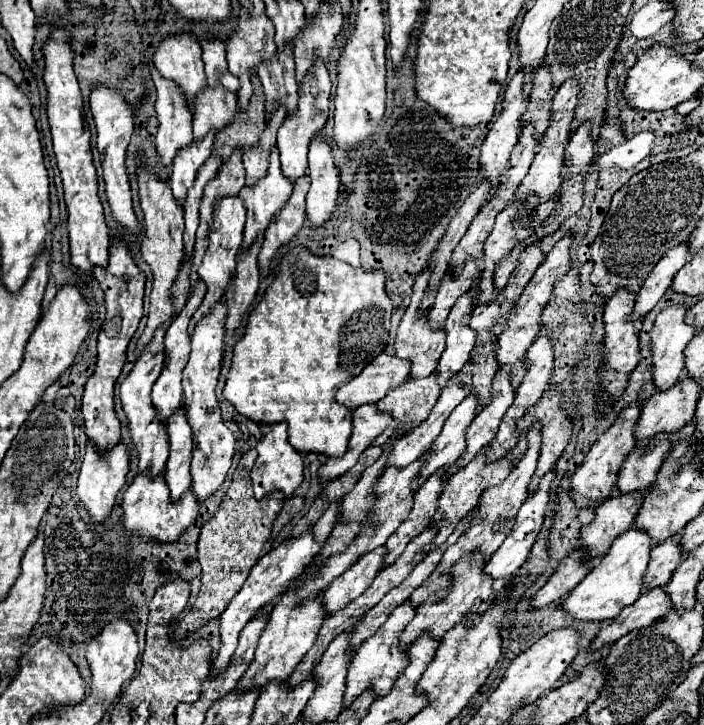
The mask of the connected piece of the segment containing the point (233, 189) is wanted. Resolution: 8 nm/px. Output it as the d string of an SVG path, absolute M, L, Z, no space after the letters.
M233 150L233 154L223 162L217 176L205 186L203 198L201 198L201 210L199 210L199 228L197 228L197 240L195 240L195 252L191 258L191 286L197 284L197 266L201 264L201 258L209 244L209 226L213 222L213 200L221 196L237 196L241 186L245 186L245 168L241 162L241 150Z

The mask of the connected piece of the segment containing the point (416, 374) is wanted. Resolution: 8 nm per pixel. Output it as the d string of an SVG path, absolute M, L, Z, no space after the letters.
M429 268L423 270L417 280L415 280L415 286L413 286L413 296L411 296L411 304L399 324L399 330L397 330L397 336L395 336L395 356L397 358L407 358L411 360L411 378L425 378L429 374L433 374L433 370L437 368L437 362L439 362L439 356L445 348L445 330L431 330L429 324L427 324L427 312L423 316L417 318L419 314L419 304L421 304L421 298L423 298L423 292L425 292L425 286L427 286L427 280L429 280Z

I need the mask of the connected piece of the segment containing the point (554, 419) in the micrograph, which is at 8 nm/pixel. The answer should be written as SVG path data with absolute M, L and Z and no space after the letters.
M555 388L545 390L545 394L541 396L541 400L539 400L535 406L529 408L529 414L523 418L523 422L517 424L519 440L517 440L517 444L513 446L513 450L509 452L509 460L511 460L511 466L513 466L513 468L515 468L515 464L525 456L525 452L527 452L527 446L529 446L527 432L529 432L529 428L531 428L535 422L541 424L541 450L539 450L539 464L537 464L537 470L535 470L533 480L531 480L531 486L533 486L533 488L535 488L537 482L555 466L555 462L559 460L561 452L565 450L565 446L567 446L567 442L569 442L569 438L571 438L571 420L569 420L569 416L567 416L565 410L563 410L563 400L561 400L561 392L559 392L559 390L555 390Z

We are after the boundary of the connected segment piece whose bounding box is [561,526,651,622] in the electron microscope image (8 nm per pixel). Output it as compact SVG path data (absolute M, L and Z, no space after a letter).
M633 526L613 542L611 550L599 560L599 564L591 568L589 574L569 592L561 608L575 620L603 622L617 618L625 606L631 606L641 596L641 578L649 564L649 554L651 538Z

